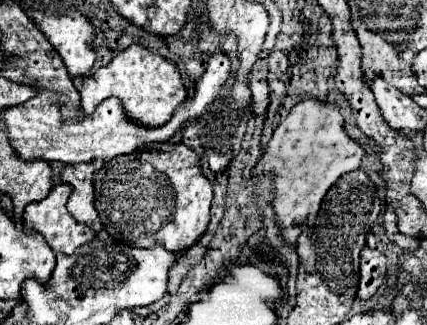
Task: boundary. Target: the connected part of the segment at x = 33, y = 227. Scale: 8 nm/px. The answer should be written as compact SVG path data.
M64 183L60 185L54 185L50 195L38 203L30 203L26 209L24 209L24 231L36 231L40 233L46 243L52 247L54 253L64 253L64 255L72 255L80 245L84 243L90 243L94 239L94 231L86 225L80 225L74 221L74 217L68 213L66 209L66 203L68 203L68 197L70 197L70 191L72 187L66 187Z

